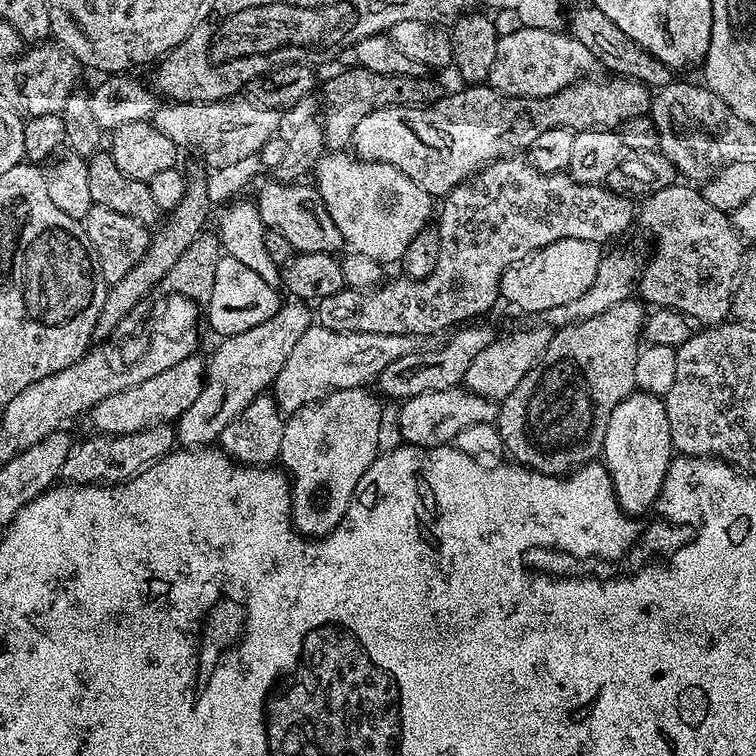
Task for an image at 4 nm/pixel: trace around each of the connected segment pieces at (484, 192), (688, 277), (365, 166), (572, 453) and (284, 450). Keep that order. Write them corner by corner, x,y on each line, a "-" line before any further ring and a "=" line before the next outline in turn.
519,155
506,156
503,160
495,160
494,163
488,164
481,168
480,171
468,177
443,197
442,204
444,209
439,209
438,220
440,216
440,224
438,223
438,231
440,234
440,249
438,250
438,262
432,273
424,280
411,280
407,278
399,278
400,280
389,279
387,282
381,283
379,286
370,288
349,288
345,286
338,294
330,294
330,298
319,301
318,304
318,322
324,328
330,330
338,330
339,332
373,332
374,334
406,334
407,336
419,336
427,338
435,332
440,332
443,328
451,329
453,326
461,325
463,322
472,322
483,312
488,312
495,306
496,300
501,299
500,279
507,268
513,268
515,264
519,264
522,260
527,260
532,253
542,250
546,246
550,246
554,242
562,242
564,238
578,238
582,242
594,242
601,246
607,245
607,240
612,240
615,236
620,236
628,227
631,226
632,220
634,224
634,204
627,200
624,196
603,196
599,187
590,184
579,184
574,177
569,176
567,171
562,172
540,172
533,168
527,159
521,158
=
675,182
649,196
641,208
639,205
638,220
652,231
656,249
643,265
639,299
648,306
673,308
700,326
725,323
746,255
745,241
732,225
729,213
714,210
703,191
688,182
=
328,150
325,151
324,155
320,157
320,160
317,161
314,169
314,187
317,192
320,193
322,202
326,206
326,210
330,210
330,218
334,218
334,226
338,226
338,230
342,234
345,245
351,251
357,252
358,254
366,254
369,258
374,258
379,264
385,266
394,265
397,262
400,262
403,258
404,253
406,252
407,246
410,242
413,242
415,236
419,234
424,228
429,227
431,218
434,216
434,208
432,212
432,204
434,204
433,197
429,196
426,190
419,188
414,181
410,178
406,178
406,174
402,174
402,170
398,170
394,166
390,166
386,162
374,162
373,160
361,160
359,156
353,154
348,150
=
636,298
618,302
618,306
610,306
610,310
594,314
594,318
557,327
540,361
505,400
499,401
495,425
502,434
505,453
515,463
547,476
565,477
584,464
593,463
603,453
606,426
614,406
637,391
634,366
645,328
646,308
=
364,386
340,388
317,404
302,406
302,410
291,413
284,421
279,463
292,485
292,527
301,536
319,538
329,536
336,529
350,506
350,498
354,498
358,482
362,482
362,474
366,474
376,457
381,455
378,426
382,404
376,401
375,391
368,391
372,390

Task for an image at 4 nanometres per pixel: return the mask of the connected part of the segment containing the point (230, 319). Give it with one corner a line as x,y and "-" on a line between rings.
221,255
218,271
214,274
214,294
210,294
206,305
206,324
208,320
209,326
220,338
242,334
242,330
262,326
262,322
266,322
266,318
273,316
281,306
282,296
276,291
273,285
267,284
263,278
258,278
258,274
250,270
250,266
242,266
242,262

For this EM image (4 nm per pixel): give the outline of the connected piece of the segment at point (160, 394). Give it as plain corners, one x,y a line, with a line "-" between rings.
193,354
187,356
186,358
182,358
182,362
174,362
174,366
170,366
170,370
162,370
162,374
154,374
154,378
146,378
146,382
138,382
138,386
130,386
126,390
122,390
121,392
115,392
114,394
110,394
106,398
102,398
98,401
98,403
92,408
90,413
90,419
92,419
92,424
97,433
103,434
105,436
125,436
126,434
134,434
135,432
141,432
143,428
151,428
154,424
163,424
165,422
175,422
179,420
180,415
186,411
190,406
194,406
194,398
198,398
198,394
202,390
202,386
204,385
204,378
206,375
206,364
202,359
199,360
199,355

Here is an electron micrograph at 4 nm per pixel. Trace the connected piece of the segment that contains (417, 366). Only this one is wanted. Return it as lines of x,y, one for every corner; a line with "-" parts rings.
472,322
459,327
452,334
453,336
440,349
425,347
414,354
406,354
406,358
398,358
398,362
390,362
390,366
386,366
386,370
382,370
378,377
378,385
380,384
381,388
379,391
384,391
389,401
403,402
418,394
450,390
463,385
466,370
470,370
470,362
474,362
474,357
480,351
486,350
486,346
490,346
494,332
483,328
480,322

